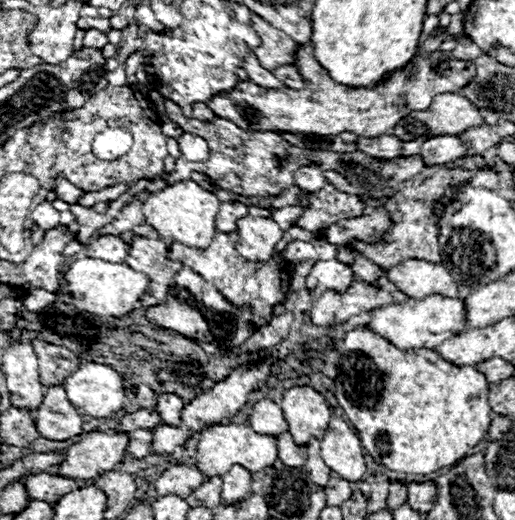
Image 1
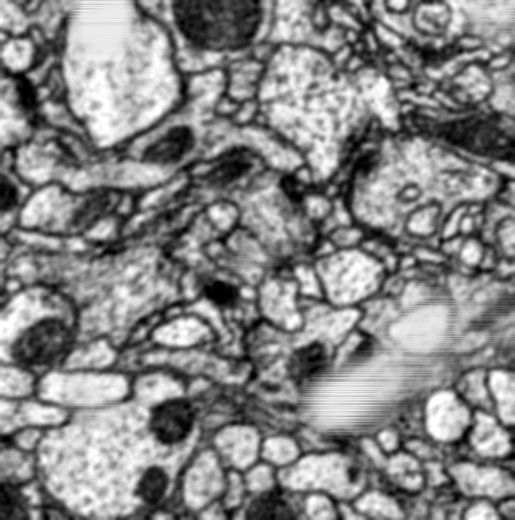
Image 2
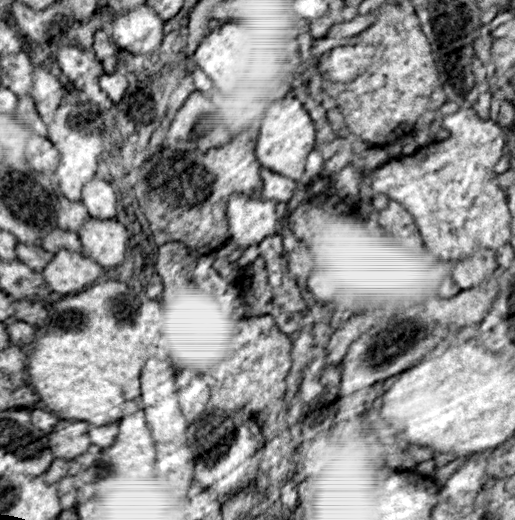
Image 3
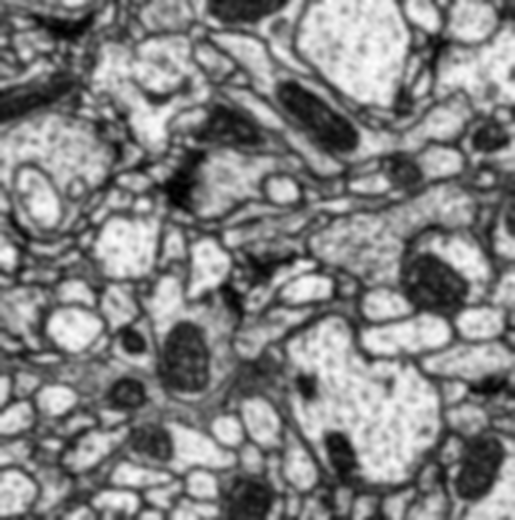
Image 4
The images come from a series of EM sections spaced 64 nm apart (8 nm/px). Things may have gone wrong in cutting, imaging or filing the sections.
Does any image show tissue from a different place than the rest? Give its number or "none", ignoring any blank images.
none

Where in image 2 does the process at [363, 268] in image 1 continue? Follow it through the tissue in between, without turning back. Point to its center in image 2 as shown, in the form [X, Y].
[139, 335]

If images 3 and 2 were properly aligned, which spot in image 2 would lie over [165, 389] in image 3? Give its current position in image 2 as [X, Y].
[85, 385]

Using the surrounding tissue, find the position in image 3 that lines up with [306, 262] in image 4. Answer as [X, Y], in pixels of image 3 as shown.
[237, 320]

